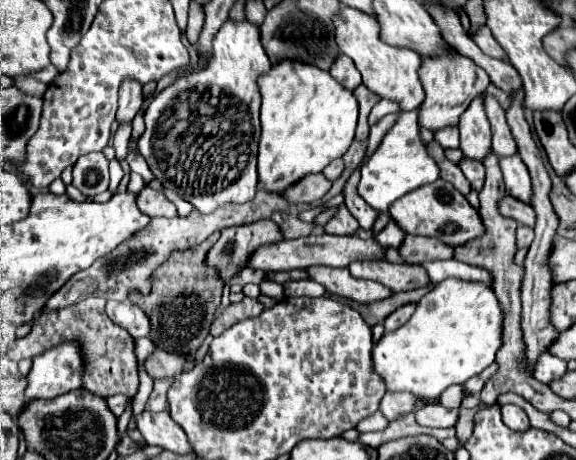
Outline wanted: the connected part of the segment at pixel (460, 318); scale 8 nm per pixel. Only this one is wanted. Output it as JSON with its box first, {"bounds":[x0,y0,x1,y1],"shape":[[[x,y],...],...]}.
{"bounds":[373,279,503,399],"shape":[[[445,279],[429,291],[419,303],[413,317],[397,331],[387,331],[373,349],[373,371],[385,381],[387,391],[407,391],[415,397],[435,399],[449,385],[463,385],[473,375],[481,373],[495,361],[501,345],[503,313],[495,293],[483,283],[467,283],[459,279]]]}

